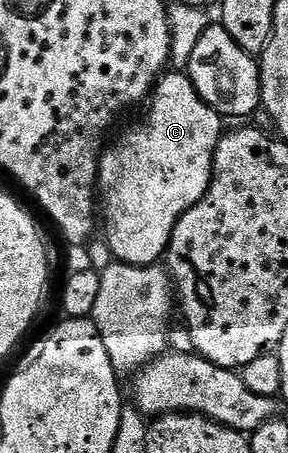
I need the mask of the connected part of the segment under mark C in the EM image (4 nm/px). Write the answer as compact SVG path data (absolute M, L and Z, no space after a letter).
M188 73L162 74L151 91L148 106L145 119L102 153L101 165L97 168L103 222L105 218L105 238L109 241L110 252L114 254L112 257L129 266L155 266L164 259L175 224L181 219L183 212L199 204L199 200L207 192L213 175L213 153L223 133L221 115L216 114L202 100Z

